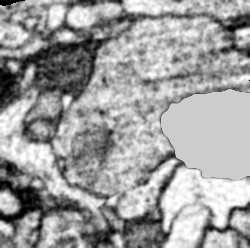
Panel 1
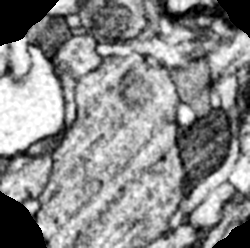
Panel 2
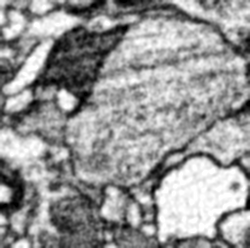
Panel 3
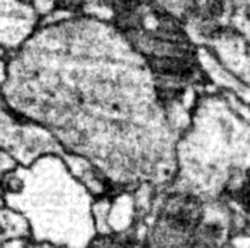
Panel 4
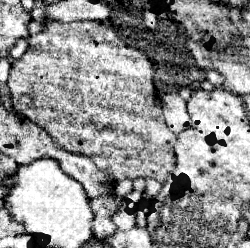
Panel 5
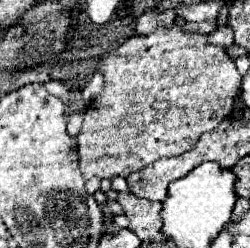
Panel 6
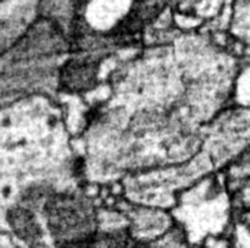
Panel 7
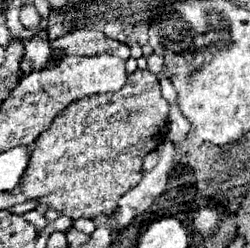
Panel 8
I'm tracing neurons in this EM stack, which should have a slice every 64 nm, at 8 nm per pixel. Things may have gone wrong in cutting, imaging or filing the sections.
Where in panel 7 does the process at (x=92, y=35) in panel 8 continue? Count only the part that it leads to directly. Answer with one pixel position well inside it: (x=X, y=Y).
(x=148, y=225)

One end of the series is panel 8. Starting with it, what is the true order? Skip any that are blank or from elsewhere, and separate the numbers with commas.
8, 7, 6, 5, 4, 3, 2, 1

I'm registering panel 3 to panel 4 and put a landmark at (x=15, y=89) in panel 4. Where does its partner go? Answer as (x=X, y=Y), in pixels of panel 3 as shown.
(x=234, y=89)

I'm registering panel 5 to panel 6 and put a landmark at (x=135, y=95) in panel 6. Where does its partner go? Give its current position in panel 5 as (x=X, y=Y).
(x=114, y=95)

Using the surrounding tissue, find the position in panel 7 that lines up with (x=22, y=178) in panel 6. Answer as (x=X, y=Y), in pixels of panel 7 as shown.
(x=25, y=186)

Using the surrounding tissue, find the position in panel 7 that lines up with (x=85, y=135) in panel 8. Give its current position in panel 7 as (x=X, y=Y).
(x=169, y=127)

